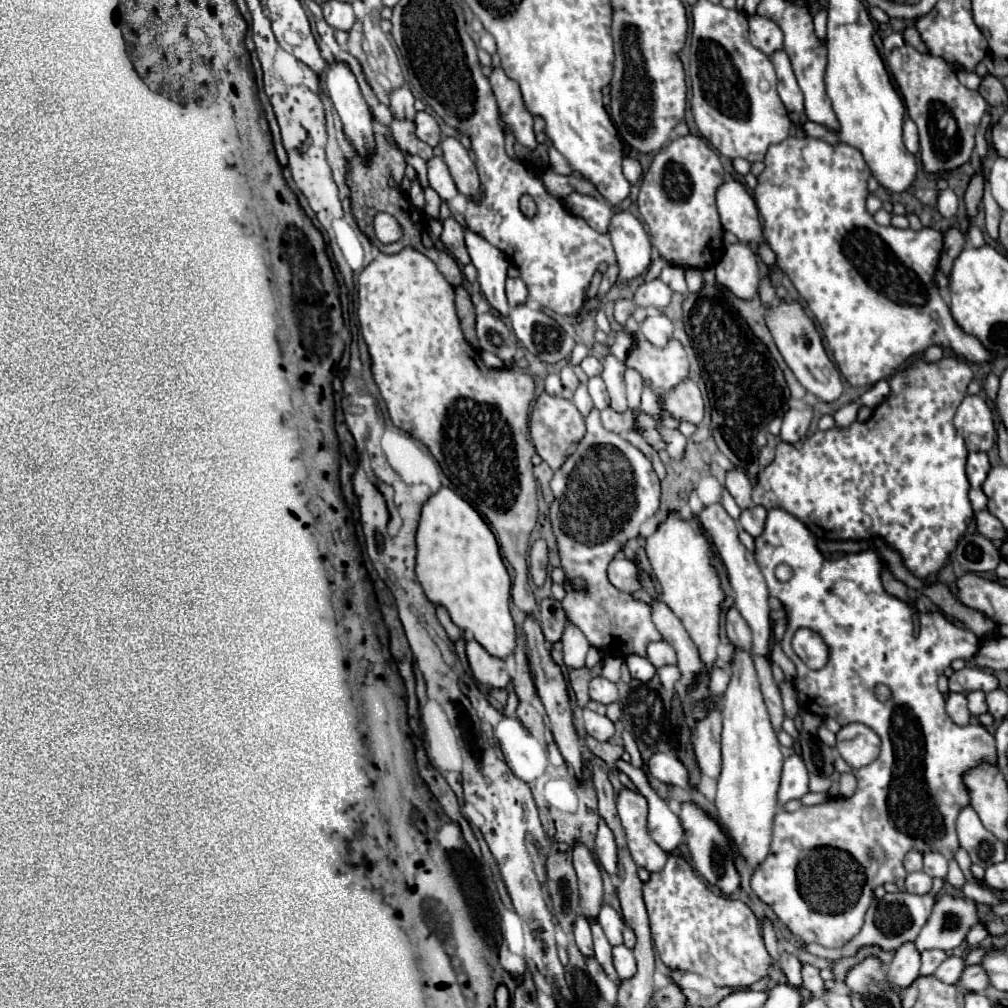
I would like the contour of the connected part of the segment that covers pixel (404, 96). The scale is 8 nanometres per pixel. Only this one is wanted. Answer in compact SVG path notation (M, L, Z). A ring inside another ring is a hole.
M400 86L390 92L390 108L396 118L410 118L410 120L414 118L414 114L416 114L414 96L408 90L408 86Z

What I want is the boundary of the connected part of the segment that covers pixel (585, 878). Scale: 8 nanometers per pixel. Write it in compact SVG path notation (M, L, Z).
M574 842L574 848L572 848L572 862L578 874L582 912L586 918L598 916L598 908L602 906L600 866L596 864L594 854L584 844L578 844L578 842Z

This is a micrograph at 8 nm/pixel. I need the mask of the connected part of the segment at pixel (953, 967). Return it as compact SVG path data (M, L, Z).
M950 956L950 958L946 958L946 960L938 966L938 970L934 972L934 976L936 976L938 980L946 982L946 984L956 984L956 982L960 980L964 968L966 968L966 964L964 964L962 958Z

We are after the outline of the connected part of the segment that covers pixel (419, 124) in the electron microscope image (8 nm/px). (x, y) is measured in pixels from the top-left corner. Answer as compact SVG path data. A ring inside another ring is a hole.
M418 112L414 122L416 122L416 136L422 142L426 142L430 146L436 146L440 142L440 128L428 112Z

